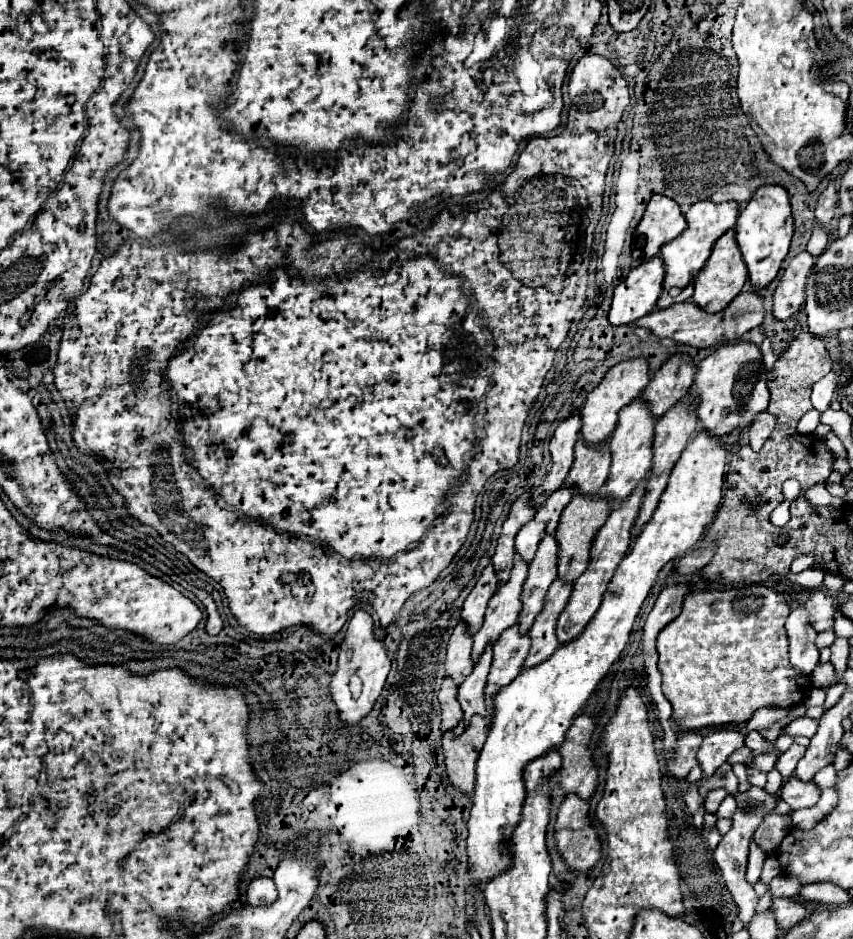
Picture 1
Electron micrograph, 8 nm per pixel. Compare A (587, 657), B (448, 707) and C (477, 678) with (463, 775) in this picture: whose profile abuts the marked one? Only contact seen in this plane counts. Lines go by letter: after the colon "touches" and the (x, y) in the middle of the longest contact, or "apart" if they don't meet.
A: touches (477, 760)
B: touches (455, 732)
C: touches (472, 716)

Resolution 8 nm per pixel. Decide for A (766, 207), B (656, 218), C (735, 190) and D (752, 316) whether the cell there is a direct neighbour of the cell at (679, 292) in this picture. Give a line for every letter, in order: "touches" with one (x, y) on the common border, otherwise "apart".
A: touches (737, 217)
B: touches (677, 235)
C: touches (725, 201)
D: touches (673, 304)

